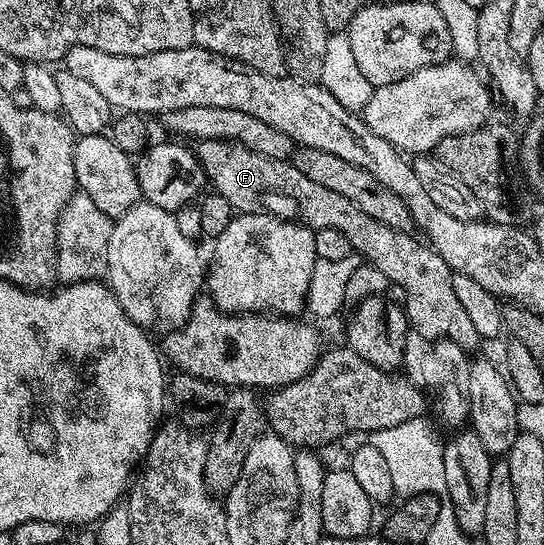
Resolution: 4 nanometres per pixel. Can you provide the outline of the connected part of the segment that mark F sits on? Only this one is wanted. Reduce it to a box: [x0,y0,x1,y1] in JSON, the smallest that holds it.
[196,140,480,352]

